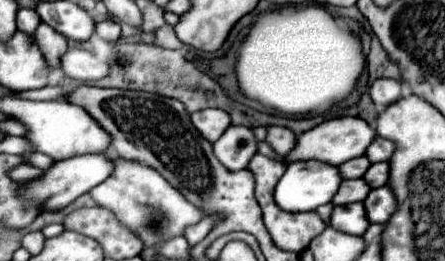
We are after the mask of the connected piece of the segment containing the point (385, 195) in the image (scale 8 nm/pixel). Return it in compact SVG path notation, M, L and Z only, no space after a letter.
M382 186L382 188L374 188L370 192L370 196L364 200L366 212L370 222L380 222L386 224L390 220L390 216L396 212L396 200L394 200L394 192L390 186Z

